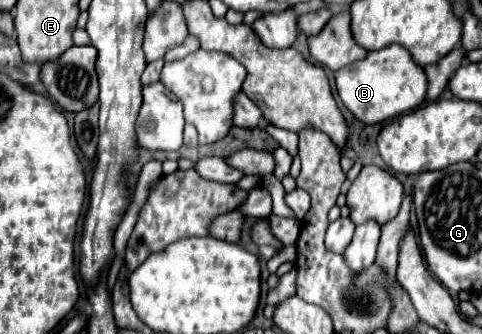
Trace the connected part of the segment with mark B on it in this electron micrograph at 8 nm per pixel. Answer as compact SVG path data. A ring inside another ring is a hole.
M386 46L378 52L368 52L368 56L356 64L340 68L336 74L338 96L344 106L362 122L376 124L388 118L406 114L424 104L424 94L428 88L428 78L424 78L424 68L412 62L408 50L400 46Z

